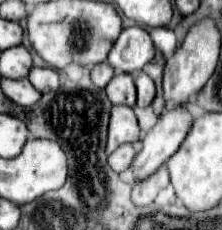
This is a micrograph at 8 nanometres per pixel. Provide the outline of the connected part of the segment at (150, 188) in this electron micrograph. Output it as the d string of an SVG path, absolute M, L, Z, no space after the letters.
M161 165L153 175L147 179L133 183L133 203L135 205L151 205L157 197L157 193L169 185L169 171L167 165Z

